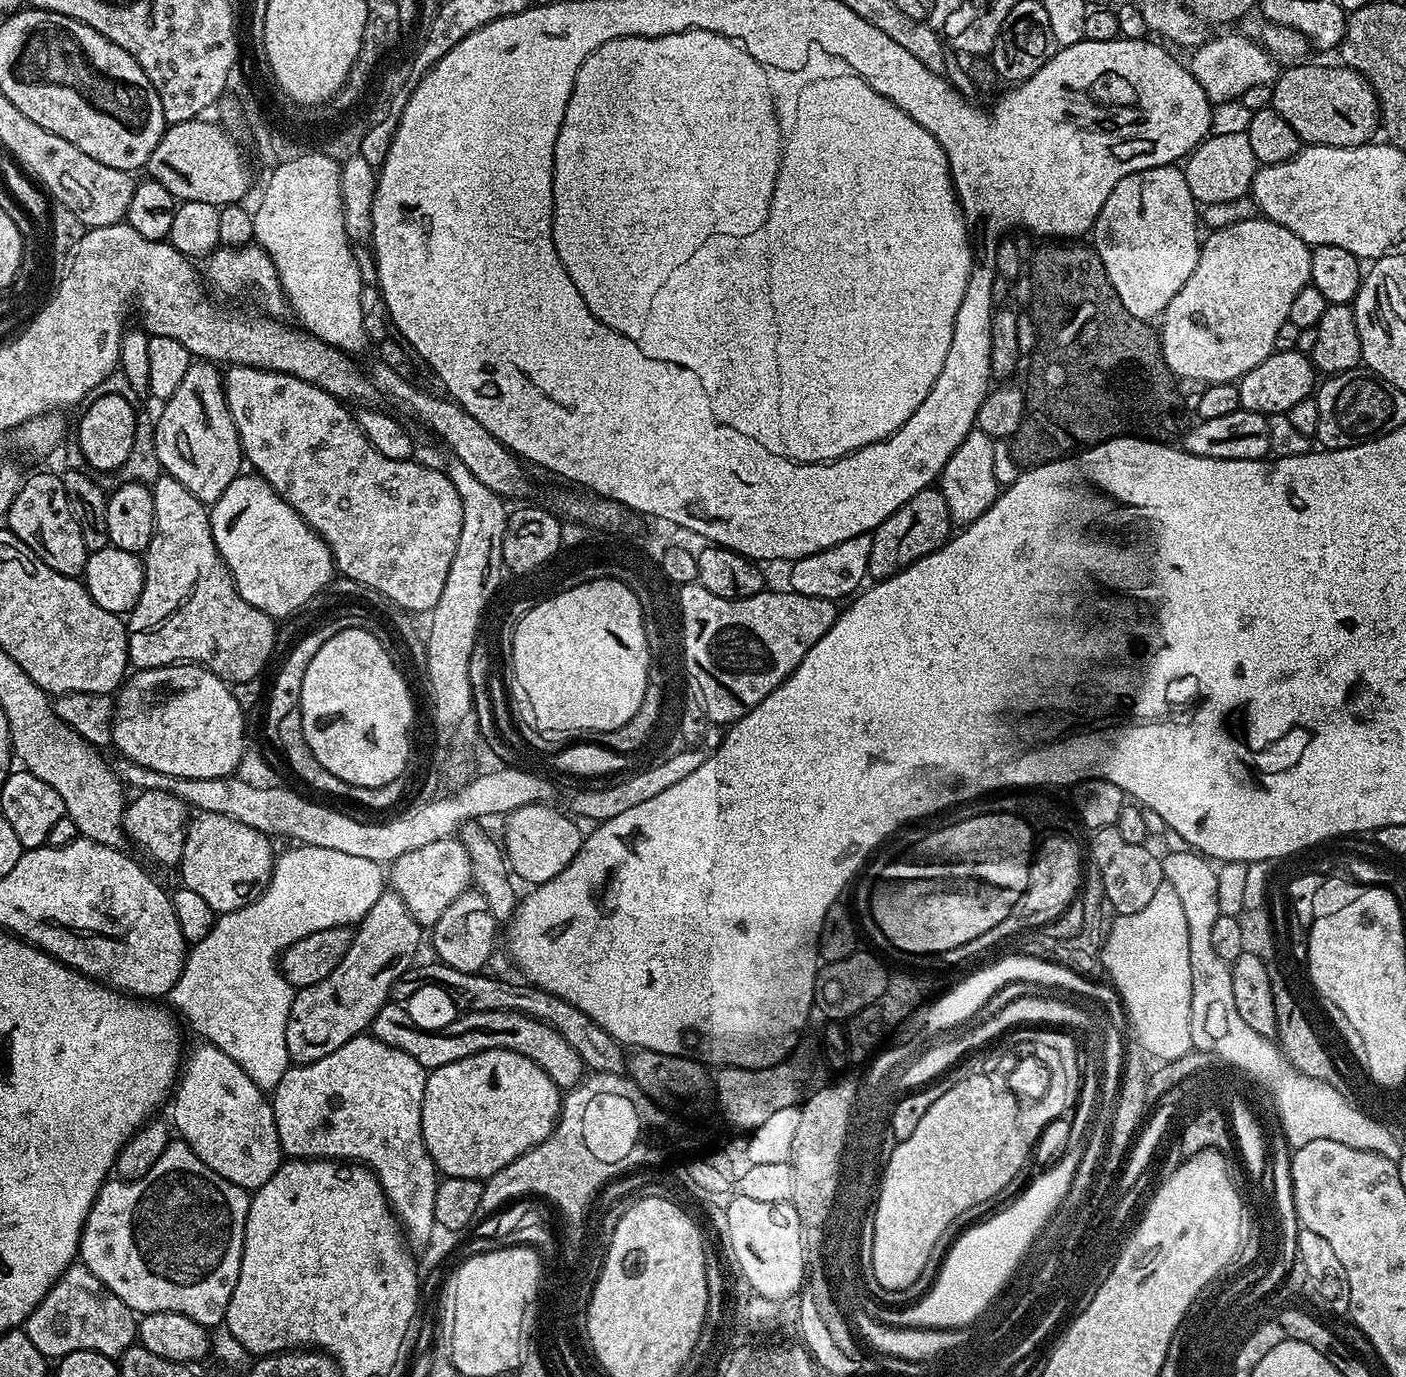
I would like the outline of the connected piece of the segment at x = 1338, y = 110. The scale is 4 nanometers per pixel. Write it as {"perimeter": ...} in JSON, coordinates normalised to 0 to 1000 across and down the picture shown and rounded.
{"perimeter":[[[925,45],[914,49],[908,55],[904,62],[905,73],[903,77],[925,98],[928,105],[940,106],[966,106],[966,103],[974,104],[974,101],[967,99],[964,89],[964,76],[959,76],[957,60],[953,58],[953,48]]]}

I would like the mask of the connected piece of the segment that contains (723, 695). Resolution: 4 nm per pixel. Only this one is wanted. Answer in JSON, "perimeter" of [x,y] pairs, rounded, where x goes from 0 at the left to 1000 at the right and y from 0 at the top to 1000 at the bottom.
{"perimeter":[[[498,423],[484,427],[484,450],[489,451],[489,484],[497,495],[507,527],[520,527],[536,516],[573,478],[576,469],[593,455],[596,447],[594,438],[587,434],[576,434],[563,428],[544,428],[533,434],[511,434]]]}

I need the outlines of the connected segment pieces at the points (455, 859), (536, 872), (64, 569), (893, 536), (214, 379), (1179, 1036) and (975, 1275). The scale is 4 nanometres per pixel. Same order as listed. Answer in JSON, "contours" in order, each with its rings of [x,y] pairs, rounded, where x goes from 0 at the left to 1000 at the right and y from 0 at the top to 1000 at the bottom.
{"contours":[[[[324,609],[306,611],[306,614],[300,614],[300,617],[286,620],[286,623],[277,628],[278,647],[285,651],[289,661],[299,672],[310,671],[312,667],[317,664],[320,655],[334,647],[336,641],[335,625],[330,614]]],[[[390,582],[375,584],[360,593],[361,599],[358,601],[357,618],[366,638],[370,641],[373,639],[376,643],[388,642],[400,635],[400,632],[405,629],[413,617],[414,603],[413,604],[412,600],[409,598],[410,596],[403,589],[398,590],[397,588],[392,587],[393,585]]],[[[26,343],[18,348],[16,356],[10,362],[4,375],[5,386],[9,386],[36,414],[55,420],[59,419],[63,407],[63,398],[58,394],[58,385],[50,373],[45,348],[37,343]]],[[[668,354],[656,354],[650,359],[650,362],[647,362],[647,365],[639,367],[639,370],[636,370],[636,373],[633,373],[633,376],[630,376],[630,379],[625,381],[619,387],[618,419],[624,422],[638,418],[653,405],[664,402],[664,399],[670,397],[678,386],[679,378]]],[[[138,263],[132,269],[132,275],[127,280],[127,283],[121,286],[121,289],[116,291],[117,296],[110,303],[111,314],[110,324],[112,324],[112,336],[119,345],[124,346],[138,362],[141,362],[149,367],[158,362],[158,356],[166,350],[166,347],[171,345],[171,337],[174,336],[174,328],[171,326],[169,312],[166,309],[166,304],[162,297],[161,286],[159,285],[159,274],[157,268],[151,263]]],[[[832,641],[824,643],[824,649],[809,664],[794,665],[782,688],[782,697],[788,704],[787,711],[794,720],[799,720],[804,728],[811,726],[811,732],[803,731],[801,736],[808,741],[809,749],[813,752],[813,757],[826,768],[838,769],[848,763],[846,751],[846,725],[848,724],[848,708],[846,707],[846,678],[844,675],[844,663],[841,655]]],[[[765,826],[761,827],[759,833],[740,850],[741,851],[732,858],[731,863],[720,874],[716,875],[703,886],[687,893],[683,898],[681,897],[676,901],[662,935],[648,948],[638,949],[636,954],[653,964],[658,964],[667,962],[680,962],[695,954],[703,944],[703,941],[708,938],[740,890],[743,890],[752,879],[753,874],[760,871],[760,865],[765,851],[768,850],[767,842],[770,837],[770,832]]]]}

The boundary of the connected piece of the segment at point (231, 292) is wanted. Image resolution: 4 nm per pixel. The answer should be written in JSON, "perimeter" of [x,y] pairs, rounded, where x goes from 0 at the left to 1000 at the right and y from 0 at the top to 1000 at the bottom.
{"perimeter":[[[181,176],[173,179],[157,179],[150,183],[144,192],[144,200],[162,218],[169,218],[171,221],[177,221],[179,225],[191,231],[199,231],[206,226],[206,221],[202,214],[202,208],[198,202],[195,190],[189,182]]]}

